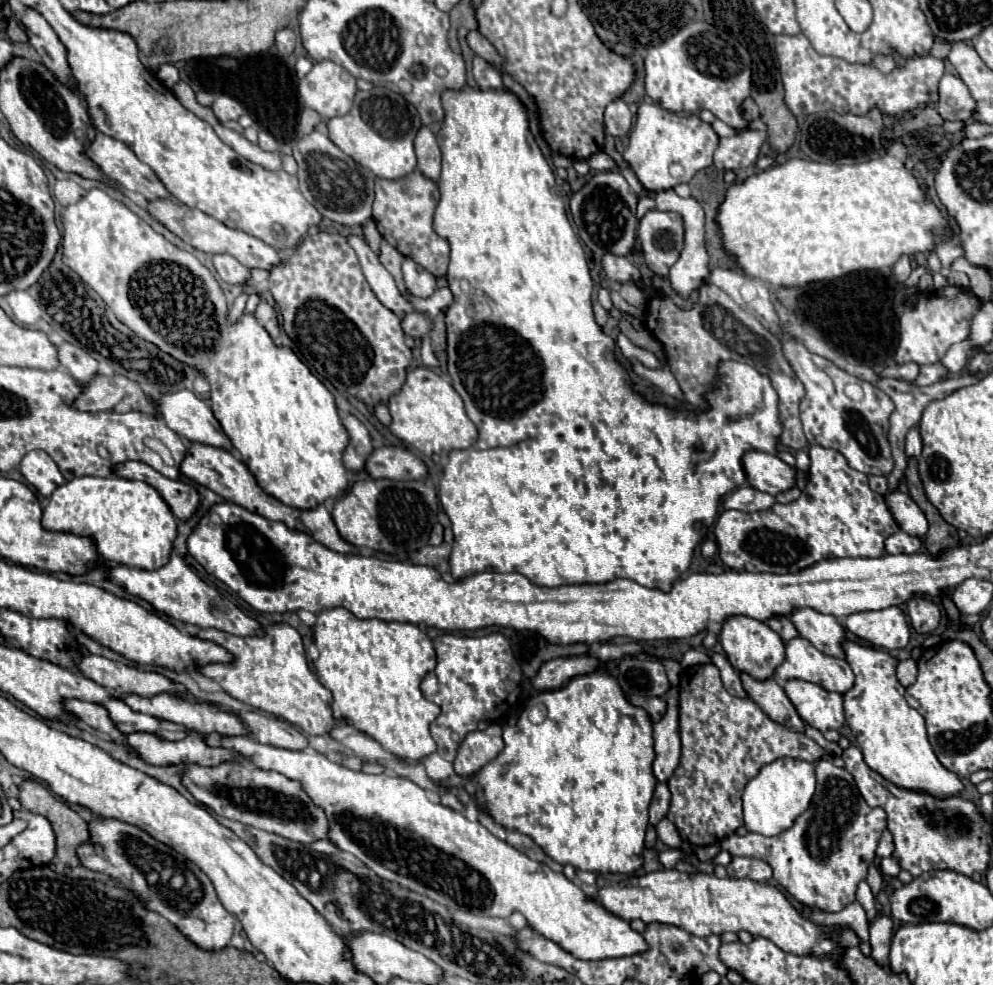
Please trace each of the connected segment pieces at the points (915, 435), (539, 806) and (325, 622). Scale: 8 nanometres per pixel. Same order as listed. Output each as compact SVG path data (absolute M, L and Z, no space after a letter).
M913 427L913 429L907 433L905 453L907 453L907 457L919 457L919 455L921 455L921 435L919 435L917 427Z
M603 669L589 673L589 675L579 675L573 677L567 685L561 687L561 691L543 691L539 695L535 695L529 703L529 707L521 713L519 721L515 727L503 727L503 741L505 741L505 749L493 759L489 761L485 767L481 767L477 771L477 775L471 775L471 781L475 779L477 783L477 791L475 791L475 803L481 811L485 811L487 815L491 815L495 819L495 823L503 825L509 831L519 831L529 835L543 851L547 857L551 857L553 861L561 863L561 865L573 865L579 871L593 871L593 873L635 873L641 865L643 865L643 841L645 841L645 829L647 829L647 807L649 801L653 797L653 789L657 785L653 771L651 771L651 763L655 759L655 749L653 749L653 727L651 727L651 719L649 715L639 709L633 707L623 691L619 689L617 681Z
M343 607L321 611L313 631L321 653L315 673L333 693L333 717L373 737L395 757L415 761L429 757L435 751L429 725L441 709L421 695L419 683L435 667L431 639L413 623L357 619Z

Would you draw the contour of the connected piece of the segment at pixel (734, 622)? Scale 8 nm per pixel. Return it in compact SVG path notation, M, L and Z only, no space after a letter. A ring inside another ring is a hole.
M729 617L723 623L719 639L733 669L739 673L751 675L757 681L765 681L773 677L775 667L781 665L785 659L785 643L781 641L781 637L769 625L749 619L749 617Z

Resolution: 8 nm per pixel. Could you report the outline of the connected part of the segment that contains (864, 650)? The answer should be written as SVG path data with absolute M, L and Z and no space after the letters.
M847 641L843 649L847 663L855 673L853 689L843 695L845 719L851 727L857 747L863 751L865 763L897 787L925 791L927 795L937 795L937 799L959 795L963 791L959 775L947 771L939 763L927 739L925 719L905 701L905 687L895 677L897 661L883 649L863 647L851 641Z

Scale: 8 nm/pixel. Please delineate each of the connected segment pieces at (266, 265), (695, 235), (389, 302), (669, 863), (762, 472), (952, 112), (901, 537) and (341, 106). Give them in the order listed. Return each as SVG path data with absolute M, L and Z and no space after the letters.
M157 199L155 201L155 219L161 221L169 231L173 231L177 237L181 237L185 243L189 243L191 247L203 251L203 253L229 253L233 255L241 265L245 265L247 269L273 269L277 265L283 263L283 257L277 249L269 247L267 243L263 243L261 239L247 235L239 229L229 229L227 225L223 225L221 221L205 215L199 209L191 209L187 205L179 205L171 199Z
M673 189L669 191L661 191L657 193L655 197L655 203L657 203L657 209L659 211L675 211L683 217L685 221L685 249L679 257L679 261L671 267L669 271L669 281L671 281L671 287L677 295L681 295L683 299L687 299L697 287L701 287L701 283L705 283L709 279L709 255L707 255L707 249L705 249L705 213L701 209L701 205L689 197L689 199L683 199L679 197Z
M351 235L347 239L349 239L349 245L355 249L355 253L359 257L363 275L365 275L367 283L371 285L375 297L393 313L403 313L403 311L411 313L413 311L411 303L407 303L403 299L399 289L395 287L395 281L393 281L391 273L381 265L379 257L369 249L369 245L357 235Z
M665 849L665 851L659 853L659 861L661 861L661 865L663 865L665 869L673 869L675 863L677 863L681 857L683 857L681 849Z
M749 451L741 459L747 483L757 491L777 495L795 485L795 469L773 453Z
M943 75L939 83L939 105L937 111L947 121L971 121L975 101L969 95L969 89L959 77Z
M897 531L893 533L887 541L885 541L885 553L889 555L897 555L897 553L917 553L921 549L921 539L907 535L905 531Z
M333 61L315 63L305 75L303 85L299 85L305 107L317 111L321 119L345 115L353 105L355 93L355 77Z

